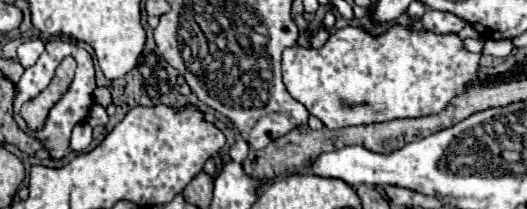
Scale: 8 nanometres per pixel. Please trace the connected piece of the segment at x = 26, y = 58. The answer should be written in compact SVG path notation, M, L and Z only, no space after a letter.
M32 39L20 46L20 50L17 50L17 59L22 66L33 66L44 50L45 44L40 39Z

